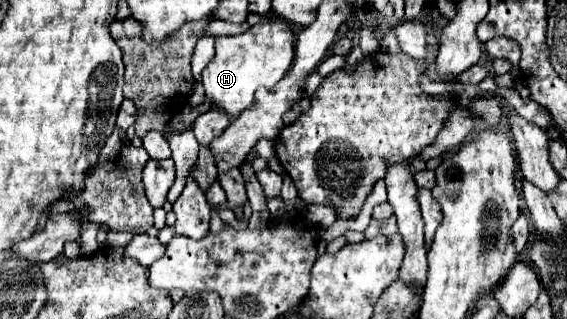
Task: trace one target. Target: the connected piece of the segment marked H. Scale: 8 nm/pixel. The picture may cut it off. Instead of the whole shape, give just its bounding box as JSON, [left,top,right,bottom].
[203,21,293,117]

